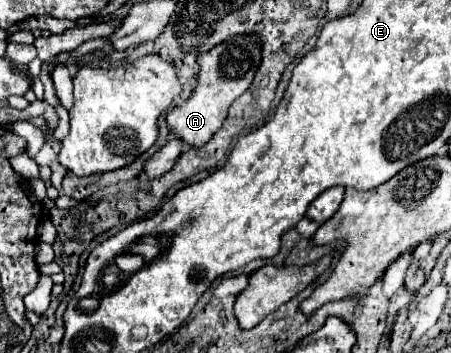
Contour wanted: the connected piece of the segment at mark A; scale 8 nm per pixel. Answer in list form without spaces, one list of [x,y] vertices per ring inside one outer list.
[[[258,35],[234,37],[202,53],[198,57],[200,71],[198,71],[196,91],[188,101],[174,107],[166,117],[172,133],[176,133],[176,137],[180,137],[184,143],[190,143],[194,147],[206,145],[228,117],[228,109],[232,101],[236,101],[236,97],[246,93],[248,87],[252,85],[260,61],[262,61],[262,45]]]

